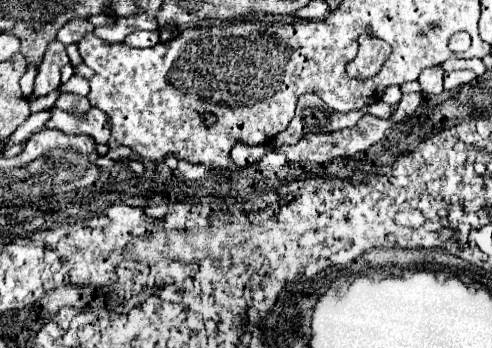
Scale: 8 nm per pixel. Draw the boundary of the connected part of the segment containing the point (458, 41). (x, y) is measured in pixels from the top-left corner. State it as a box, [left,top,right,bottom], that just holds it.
[449,32,471,52]

